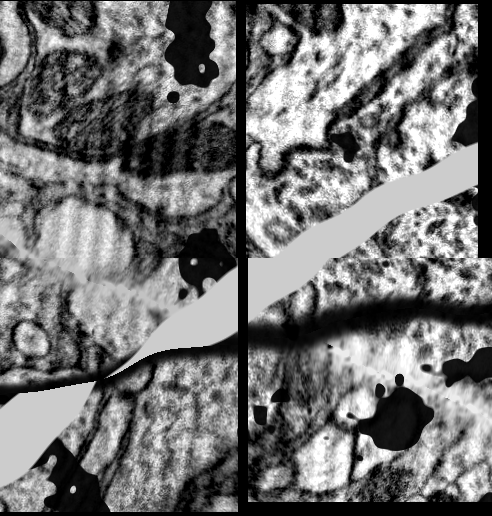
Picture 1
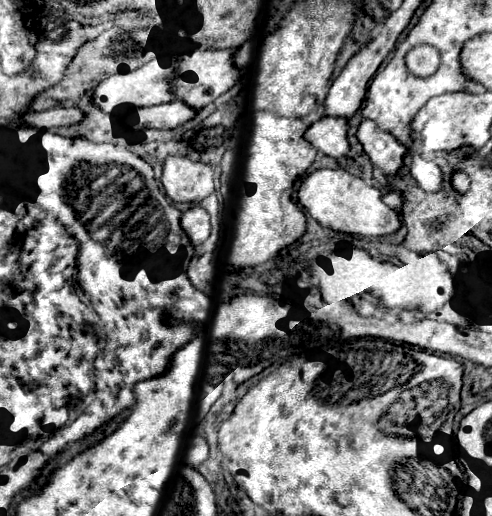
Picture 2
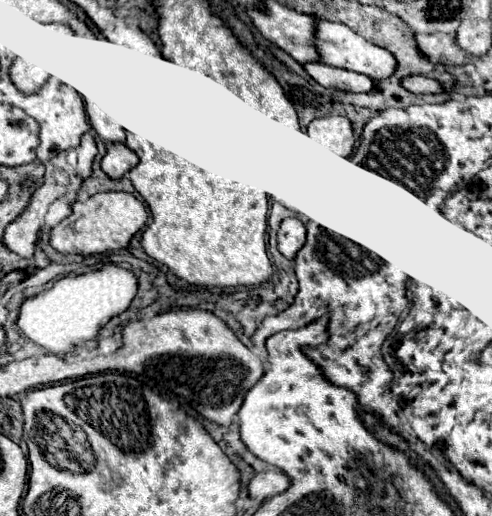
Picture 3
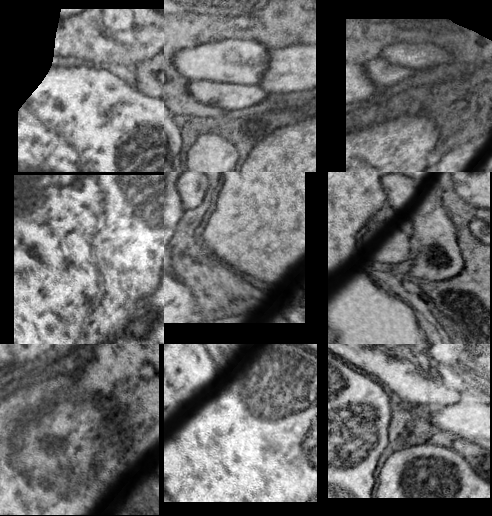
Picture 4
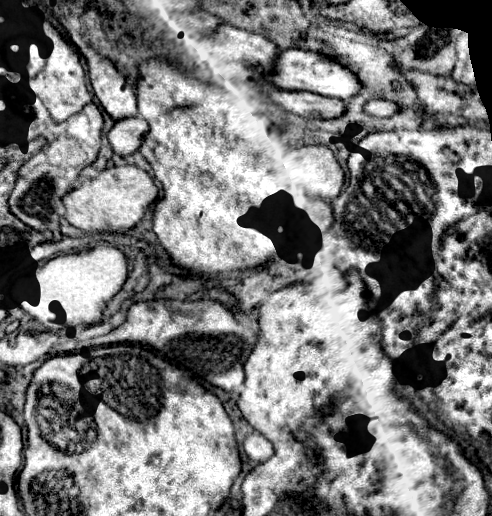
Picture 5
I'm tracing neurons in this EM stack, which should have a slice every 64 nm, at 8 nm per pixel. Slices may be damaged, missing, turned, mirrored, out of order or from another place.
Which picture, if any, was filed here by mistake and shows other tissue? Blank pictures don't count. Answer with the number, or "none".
none

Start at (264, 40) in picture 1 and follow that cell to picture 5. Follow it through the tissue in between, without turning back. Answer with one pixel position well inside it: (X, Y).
(257, 449)

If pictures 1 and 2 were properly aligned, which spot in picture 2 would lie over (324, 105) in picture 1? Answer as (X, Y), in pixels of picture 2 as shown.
(145, 425)

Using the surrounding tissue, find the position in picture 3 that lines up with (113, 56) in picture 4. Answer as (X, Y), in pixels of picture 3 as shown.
(467, 80)

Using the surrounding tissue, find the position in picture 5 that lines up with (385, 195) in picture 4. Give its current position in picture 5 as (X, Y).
(142, 139)

